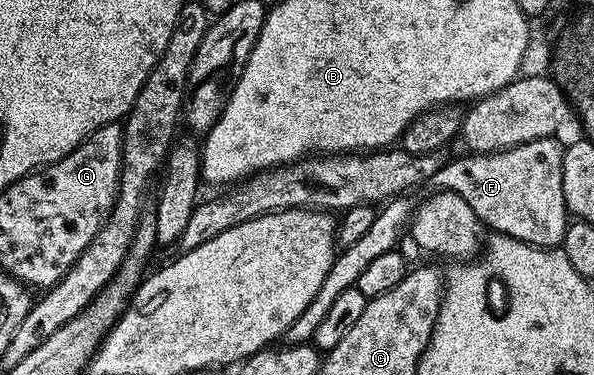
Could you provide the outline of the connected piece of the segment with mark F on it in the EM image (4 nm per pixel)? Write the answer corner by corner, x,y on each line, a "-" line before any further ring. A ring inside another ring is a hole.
557,137
541,138
540,140
532,140
528,144
520,144
513,146
507,150
500,150
496,154
472,154
467,153
466,158
458,158
455,162
447,161
433,176
432,182
438,190
450,190
453,194
459,194
464,200
468,200
468,208
472,208
472,212
476,212
476,216
482,221
483,227
489,228
496,234
507,234
516,240
526,242
529,246
537,246
539,248
558,248
561,247
564,240
564,232
568,225
568,215
566,205
564,204
564,172
562,171
562,151
563,143
558,143

